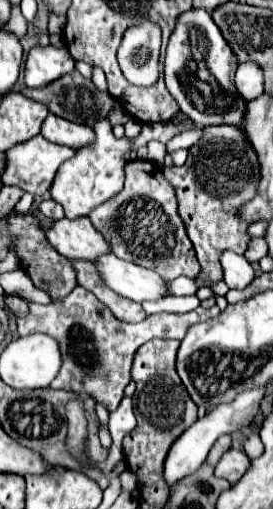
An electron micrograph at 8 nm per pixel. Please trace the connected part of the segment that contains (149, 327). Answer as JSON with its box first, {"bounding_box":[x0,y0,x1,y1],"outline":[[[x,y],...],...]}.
{"bounding_box":[16,286,220,412],"outline":[[[76,286],[66,298],[56,300],[52,304],[36,304],[28,302],[28,314],[24,318],[16,318],[18,334],[28,336],[32,332],[44,332],[48,336],[54,336],[60,342],[62,350],[62,370],[56,376],[56,380],[50,384],[52,388],[64,388],[72,392],[86,392],[94,396],[98,402],[102,402],[110,412],[114,412],[124,398],[124,388],[130,382],[130,368],[136,350],[152,340],[152,338],[184,338],[186,330],[198,322],[216,318],[220,314],[220,308],[202,308],[198,306],[192,312],[186,314],[152,314],[142,322],[128,324],[112,316],[108,312],[108,306],[104,306],[92,292],[88,292],[82,286]]]}

